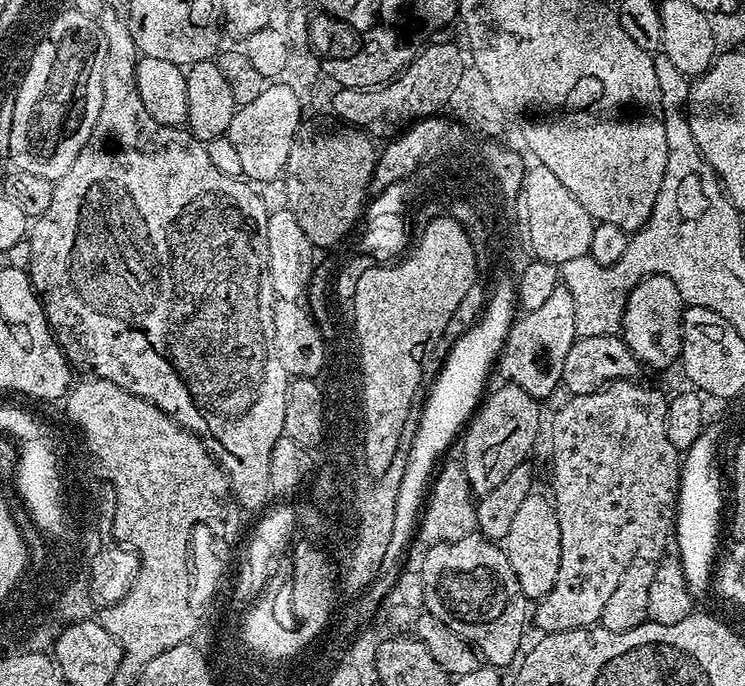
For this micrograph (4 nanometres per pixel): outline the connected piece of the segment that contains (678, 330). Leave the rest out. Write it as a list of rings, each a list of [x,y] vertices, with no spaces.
[[[648,276],[628,296],[628,305],[624,308],[624,323],[622,325],[622,339],[641,365],[649,364],[652,368],[668,368],[675,365],[680,359],[682,346],[682,322],[686,305],[676,292],[674,282],[665,276]]]

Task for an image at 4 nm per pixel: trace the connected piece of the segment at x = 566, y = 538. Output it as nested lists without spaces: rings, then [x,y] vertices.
[[[635,379],[615,380],[605,388],[599,388],[594,394],[568,396],[563,406],[555,409],[552,416],[552,492],[550,499],[556,506],[558,514],[558,531],[562,534],[562,558],[558,558],[558,578],[550,590],[534,608],[534,624],[541,629],[541,633],[565,632],[575,628],[590,628],[599,621],[602,609],[614,594],[618,582],[622,582],[622,574],[641,562],[656,562],[665,555],[664,552],[673,543],[676,531],[677,504],[680,492],[680,472],[682,452],[670,442],[670,434],[666,434],[666,414],[668,413],[667,395],[663,396],[654,388],[647,388],[644,384],[636,384]]]

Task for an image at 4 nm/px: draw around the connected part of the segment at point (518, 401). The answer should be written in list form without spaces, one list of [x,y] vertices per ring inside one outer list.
[[[507,382],[501,385],[501,388],[496,388],[493,392],[491,389],[483,397],[482,403],[477,407],[472,419],[468,421],[462,436],[462,441],[464,440],[462,467],[469,480],[469,486],[477,497],[485,496],[490,490],[494,490],[494,486],[498,486],[498,482],[502,482],[502,478],[506,478],[506,474],[514,470],[514,466],[525,463],[529,459],[528,451],[535,446],[536,435],[540,432],[541,401],[535,400],[533,396],[526,394],[526,390],[518,386]]]

